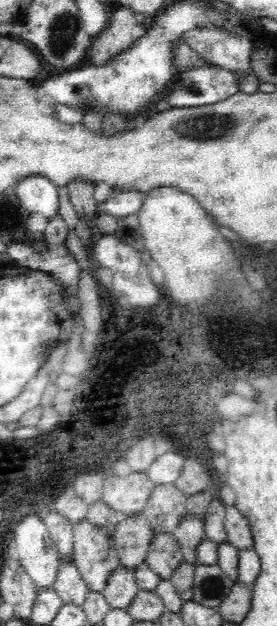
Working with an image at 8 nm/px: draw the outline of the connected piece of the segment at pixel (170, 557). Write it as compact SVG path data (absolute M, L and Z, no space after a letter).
M171 532L155 534L145 562L161 579L170 580L176 567L183 561L183 551Z

